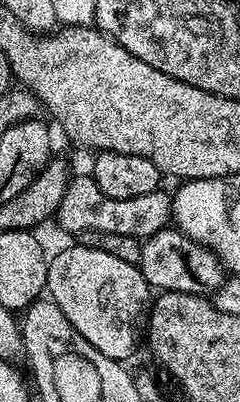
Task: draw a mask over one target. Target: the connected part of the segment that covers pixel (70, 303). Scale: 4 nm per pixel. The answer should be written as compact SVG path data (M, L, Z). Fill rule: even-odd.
M75 243L58 257L48 260L46 290L69 323L103 355L125 361L137 335L144 328L153 291L143 279L140 266L129 264L102 249Z

